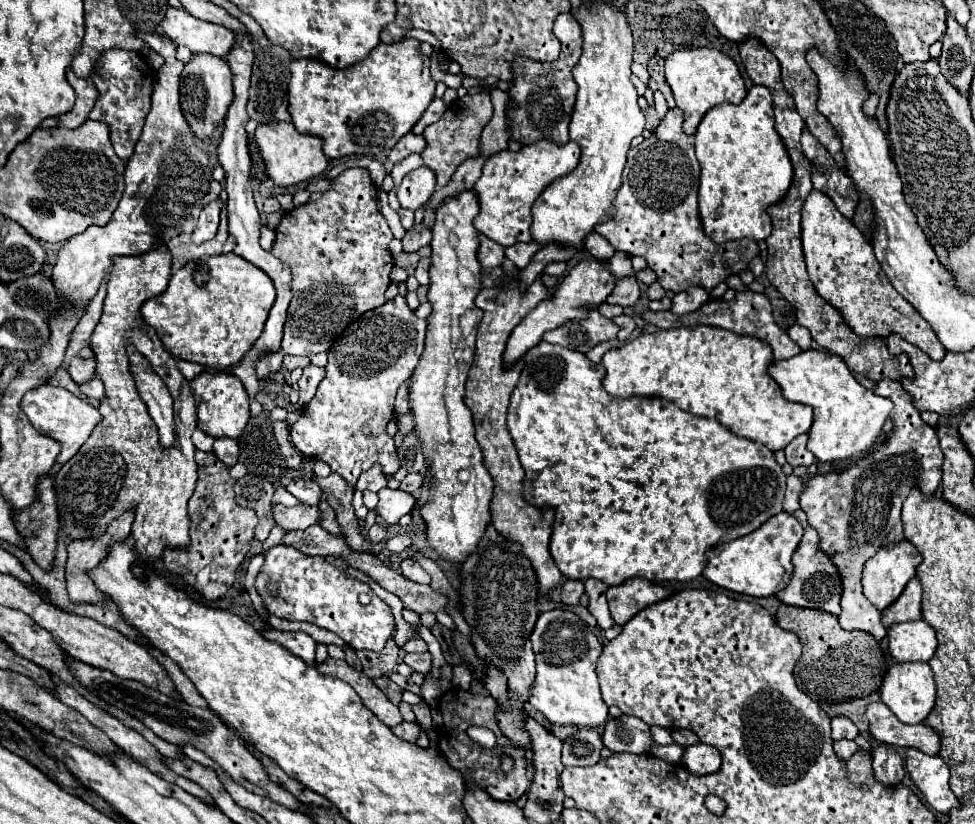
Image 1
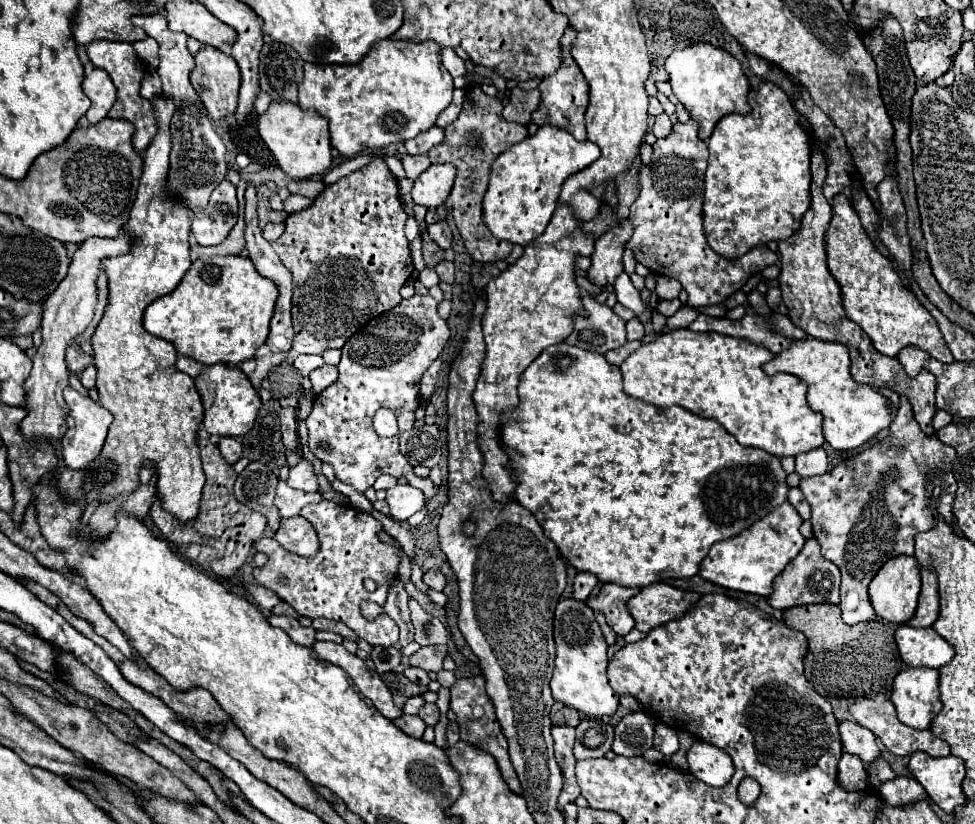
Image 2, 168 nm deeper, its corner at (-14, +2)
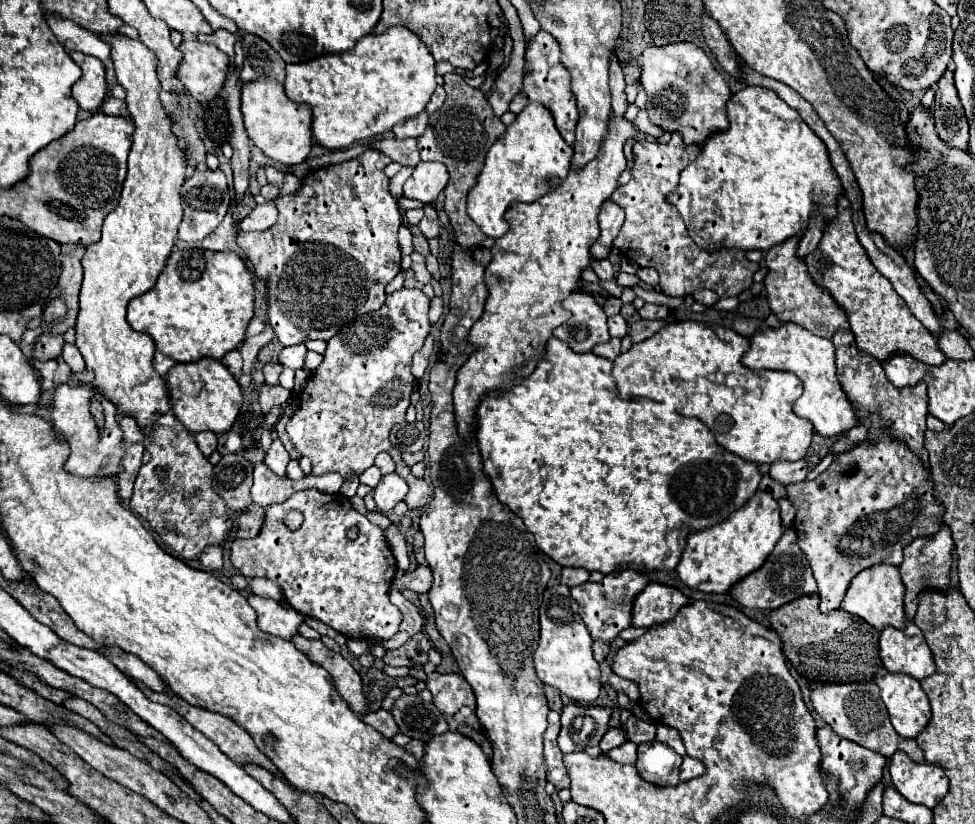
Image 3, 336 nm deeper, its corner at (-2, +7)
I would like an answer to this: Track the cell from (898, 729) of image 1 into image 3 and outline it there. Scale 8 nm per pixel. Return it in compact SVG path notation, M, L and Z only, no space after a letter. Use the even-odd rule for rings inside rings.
M849 682L849 684L811 684L811 704L815 712L847 740L853 740L859 746L865 746L873 752L879 752L891 758L897 750L905 752L913 762L923 762L923 750L915 740L901 738L891 726L885 704L879 696L879 686L875 682Z

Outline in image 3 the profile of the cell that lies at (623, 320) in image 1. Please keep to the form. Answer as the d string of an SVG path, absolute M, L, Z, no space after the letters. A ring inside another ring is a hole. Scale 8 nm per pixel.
M621 314L611 316L611 318L607 320L607 324L609 324L609 334L611 334L611 336L623 338L623 336L627 334L627 322L625 322L625 318L623 318Z

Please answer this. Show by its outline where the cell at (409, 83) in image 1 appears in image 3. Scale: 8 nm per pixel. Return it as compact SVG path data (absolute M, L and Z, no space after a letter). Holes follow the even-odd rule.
M393 26L377 36L367 34L357 42L353 50L343 54L323 54L303 64L287 64L285 78L287 96L293 102L305 102L311 106L313 136L317 144L321 144L327 150L349 148L355 142L385 134L395 124L411 116L417 116L425 110L435 86L435 60L429 48L411 30L403 26Z

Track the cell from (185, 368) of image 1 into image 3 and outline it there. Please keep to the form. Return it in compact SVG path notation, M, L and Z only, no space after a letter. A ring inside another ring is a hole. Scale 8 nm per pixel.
M155 352L153 368L155 368L155 372L157 372L161 378L165 378L165 376L167 376L167 372L169 372L173 366L175 366L175 360L171 360L169 356L163 356L161 352Z

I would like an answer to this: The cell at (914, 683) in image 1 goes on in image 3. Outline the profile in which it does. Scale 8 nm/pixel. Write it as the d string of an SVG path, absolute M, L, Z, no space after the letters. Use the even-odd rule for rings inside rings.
M885 674L875 680L887 706L889 720L901 738L917 738L929 724L929 698L921 684L905 674Z

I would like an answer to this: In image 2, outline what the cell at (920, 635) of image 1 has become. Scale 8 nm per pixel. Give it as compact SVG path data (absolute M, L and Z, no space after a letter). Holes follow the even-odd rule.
M899 625L895 641L901 659L911 667L943 667L953 659L951 643L941 639L935 629L917 629L911 625Z

